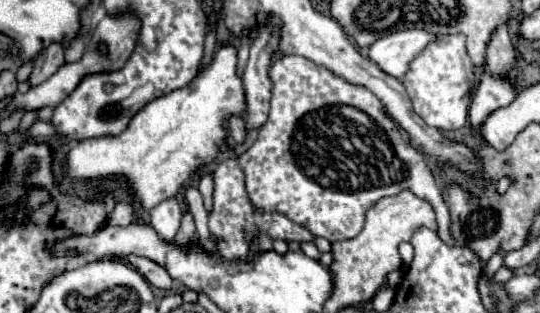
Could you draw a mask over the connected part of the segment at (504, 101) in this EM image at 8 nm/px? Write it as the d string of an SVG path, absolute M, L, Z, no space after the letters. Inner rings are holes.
M483 75L481 83L473 95L471 107L469 107L469 123L471 133L481 139L479 127L483 125L483 119L491 115L491 111L497 111L501 107L507 107L517 97L517 91L507 79L499 79L493 75Z

